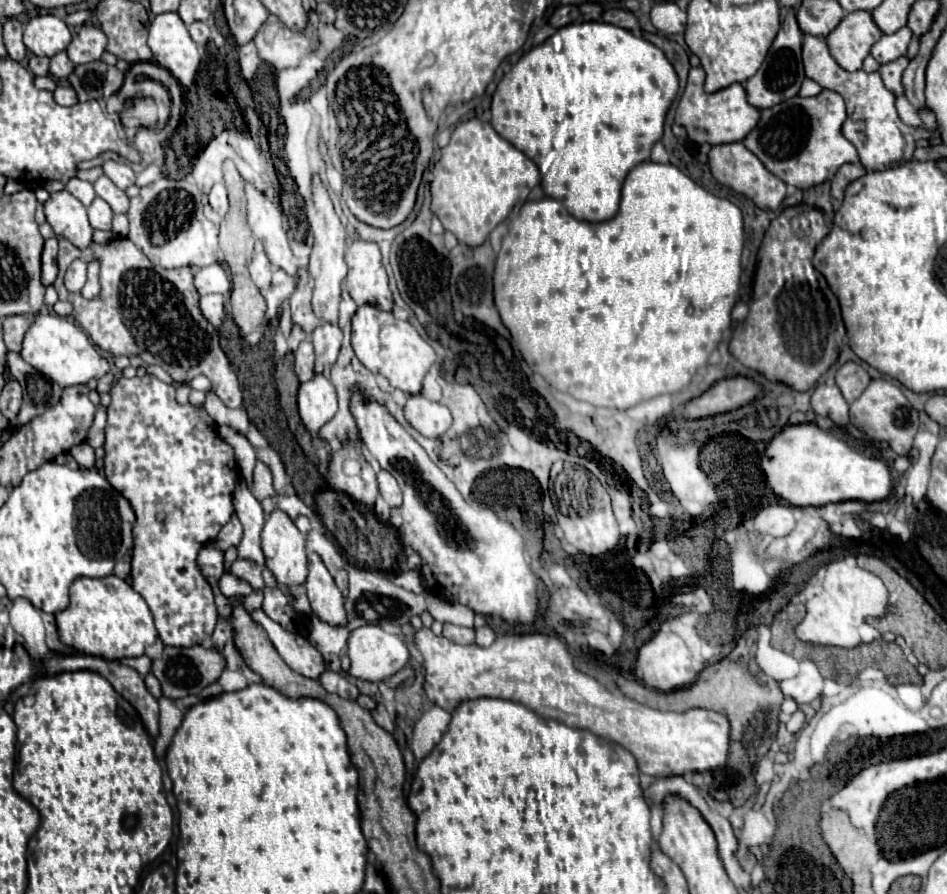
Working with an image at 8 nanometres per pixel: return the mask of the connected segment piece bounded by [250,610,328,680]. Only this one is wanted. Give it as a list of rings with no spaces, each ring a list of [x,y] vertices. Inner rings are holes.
[[[254,610],[250,612],[250,616],[256,624],[260,624],[266,630],[278,654],[294,672],[318,680],[328,670],[328,664],[324,662],[322,654],[316,648],[312,648],[304,636],[284,630],[280,624],[272,622],[262,610]]]

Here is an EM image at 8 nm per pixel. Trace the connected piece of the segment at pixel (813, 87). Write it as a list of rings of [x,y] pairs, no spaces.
[[[806,78],[806,80],[802,82],[802,88],[800,88],[800,96],[802,96],[802,98],[810,98],[810,96],[816,96],[816,94],[820,94],[820,92],[822,92],[822,88],[820,88],[814,80]]]

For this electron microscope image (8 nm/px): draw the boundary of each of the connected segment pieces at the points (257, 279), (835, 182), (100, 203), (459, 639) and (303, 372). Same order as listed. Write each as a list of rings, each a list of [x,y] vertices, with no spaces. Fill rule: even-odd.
[[[256,254],[252,264],[250,264],[250,274],[252,274],[252,282],[260,288],[266,290],[272,284],[272,270],[270,270],[270,262],[264,254]]]
[[[844,164],[844,166],[840,166],[840,170],[832,178],[832,196],[840,202],[844,198],[846,186],[850,182],[854,182],[856,178],[864,176],[864,174],[866,174],[866,170],[862,166],[858,166],[858,164]]]
[[[96,198],[90,208],[88,208],[88,218],[90,218],[90,226],[94,230],[110,230],[110,224],[112,224],[112,208],[102,200],[102,198]]]
[[[444,624],[444,632],[442,632],[448,640],[456,642],[456,644],[472,644],[474,642],[474,630],[470,628],[460,628],[454,624]]]
[[[308,340],[300,342],[294,358],[296,358],[294,366],[296,366],[296,374],[298,374],[300,382],[312,380],[314,378],[314,348]]]

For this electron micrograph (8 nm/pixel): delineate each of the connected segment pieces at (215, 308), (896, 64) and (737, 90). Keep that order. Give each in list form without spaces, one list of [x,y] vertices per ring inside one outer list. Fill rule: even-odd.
[[[208,294],[200,298],[200,310],[204,314],[204,318],[218,328],[226,316],[226,308],[224,308],[224,298],[220,294]]]
[[[902,56],[902,58],[894,60],[894,62],[888,62],[888,64],[880,66],[880,74],[882,74],[884,86],[886,86],[890,92],[894,92],[896,96],[898,96],[898,94],[904,94],[902,84],[900,84],[900,78],[902,78],[902,72],[904,72],[904,68],[908,66],[908,62],[910,62],[908,56]]]
[[[690,68],[686,90],[676,108],[676,122],[686,128],[688,138],[696,144],[730,144],[746,138],[748,130],[756,126],[760,112],[754,106],[748,106],[746,92],[742,84],[732,84],[714,94],[704,92],[704,70]]]

